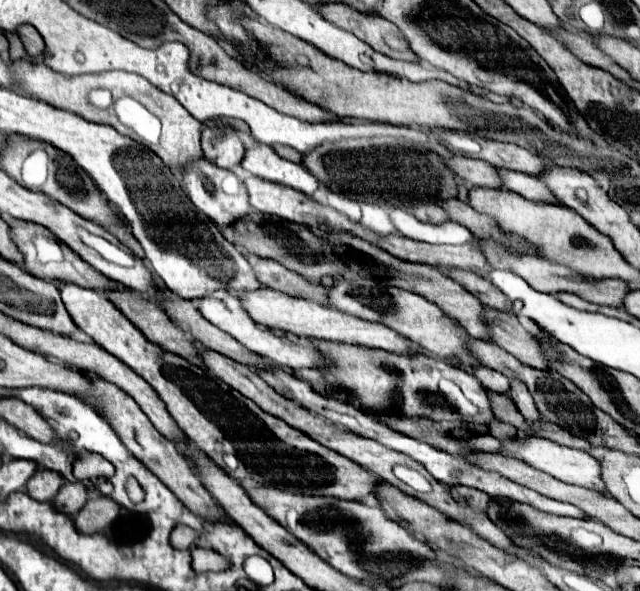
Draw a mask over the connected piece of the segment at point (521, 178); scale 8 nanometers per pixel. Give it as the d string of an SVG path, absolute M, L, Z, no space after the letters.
M501 170L501 178L505 178L505 186L511 192L531 200L531 202L547 202L547 204L561 204L553 192L541 182L541 178L529 178L527 174L517 174L511 170Z

